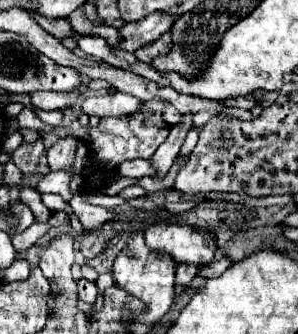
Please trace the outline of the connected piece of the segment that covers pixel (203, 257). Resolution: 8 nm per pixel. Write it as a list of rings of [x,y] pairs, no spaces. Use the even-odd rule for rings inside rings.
[[[157,223],[145,231],[147,247],[157,255],[169,255],[175,263],[205,267],[215,259],[215,241],[211,233],[191,227]]]

